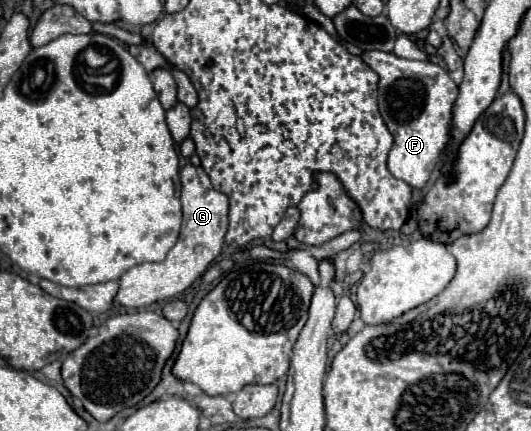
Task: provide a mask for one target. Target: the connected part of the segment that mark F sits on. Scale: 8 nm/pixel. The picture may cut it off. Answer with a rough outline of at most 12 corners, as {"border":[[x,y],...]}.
{"border":[[380,50],[388,170],[424,188],[450,140],[458,86],[432,62]]}

